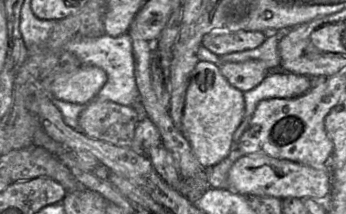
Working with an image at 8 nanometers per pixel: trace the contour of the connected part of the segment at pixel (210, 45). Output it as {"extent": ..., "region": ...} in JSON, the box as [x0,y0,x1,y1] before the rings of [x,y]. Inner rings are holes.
{"extent":[201,31,266,56],"region":[[[260,31],[219,32],[206,35],[201,46],[218,56],[222,56],[254,49],[260,46],[266,37],[266,34]]]}

